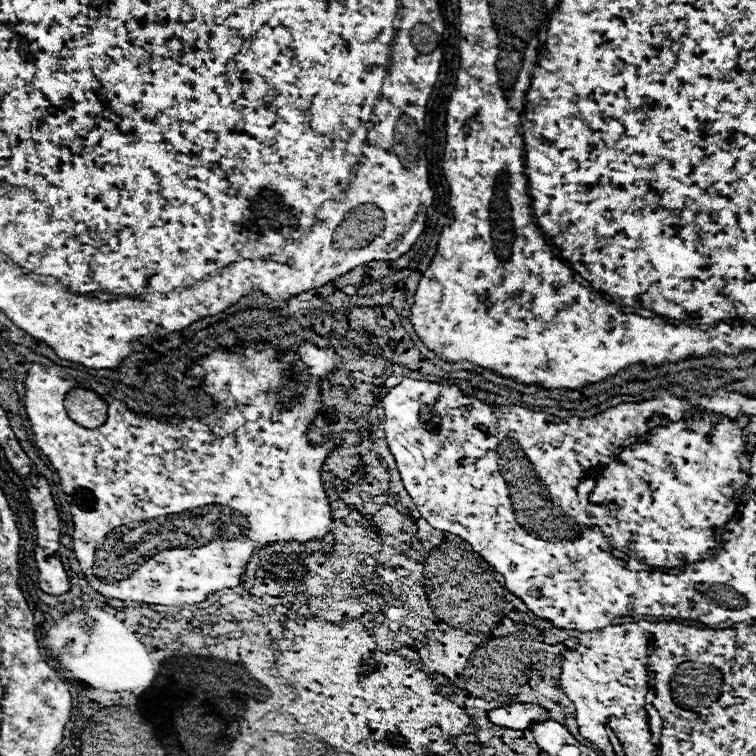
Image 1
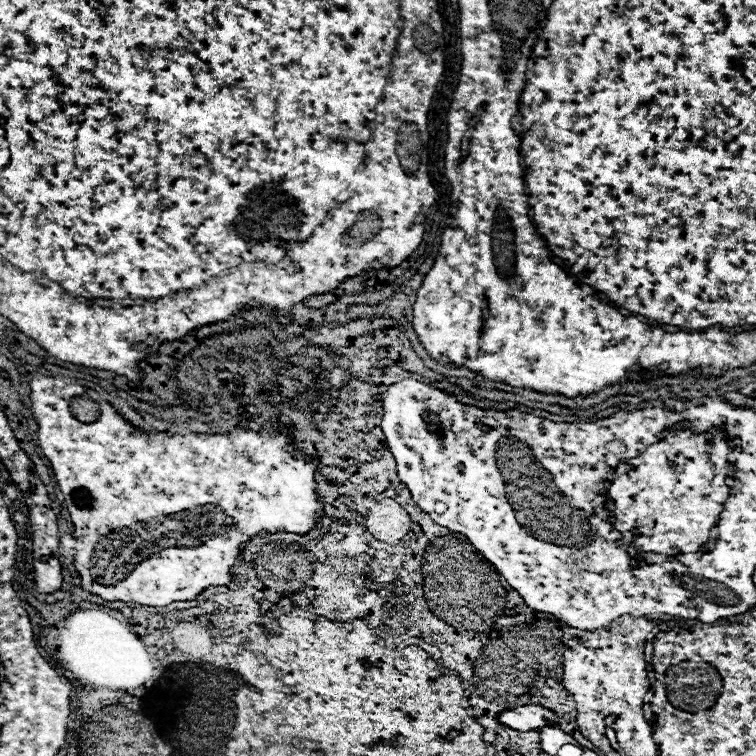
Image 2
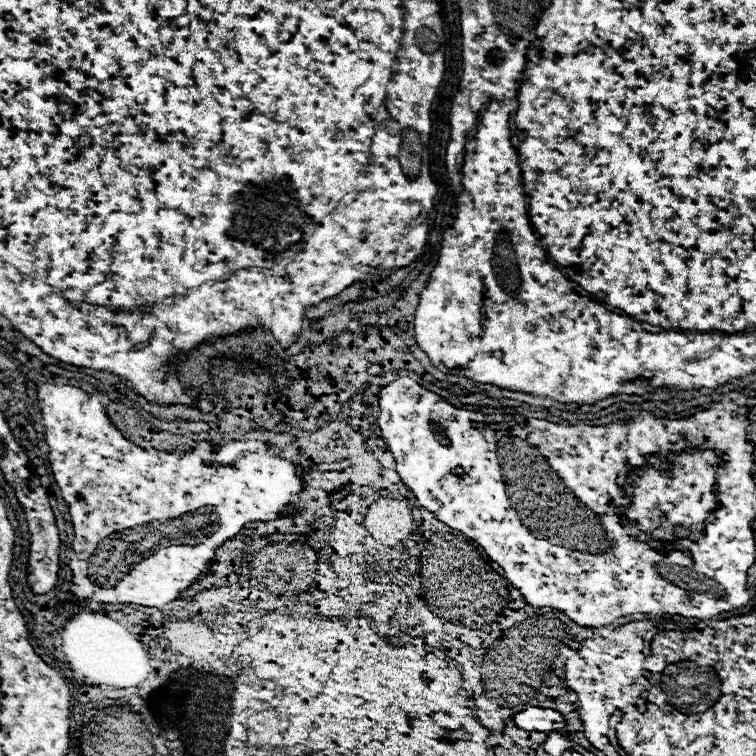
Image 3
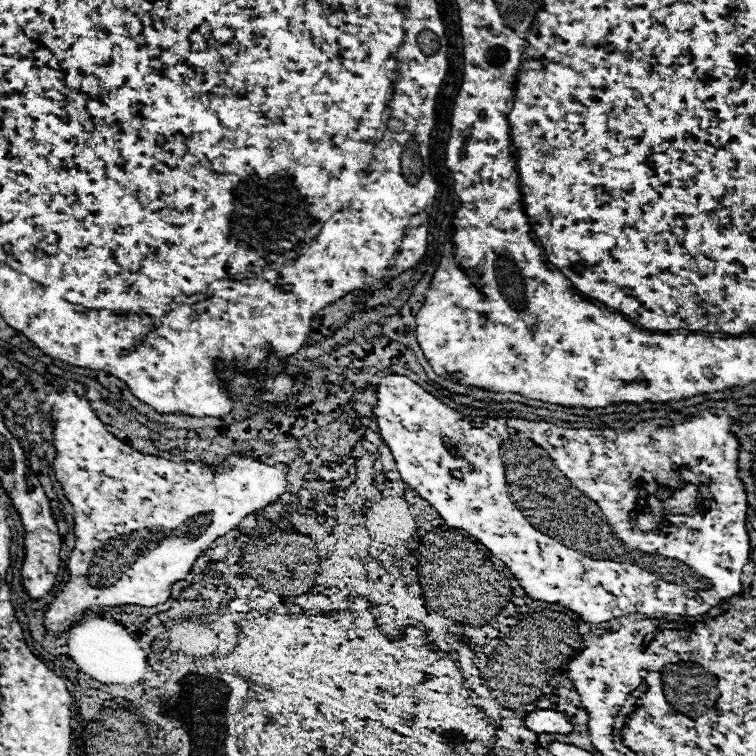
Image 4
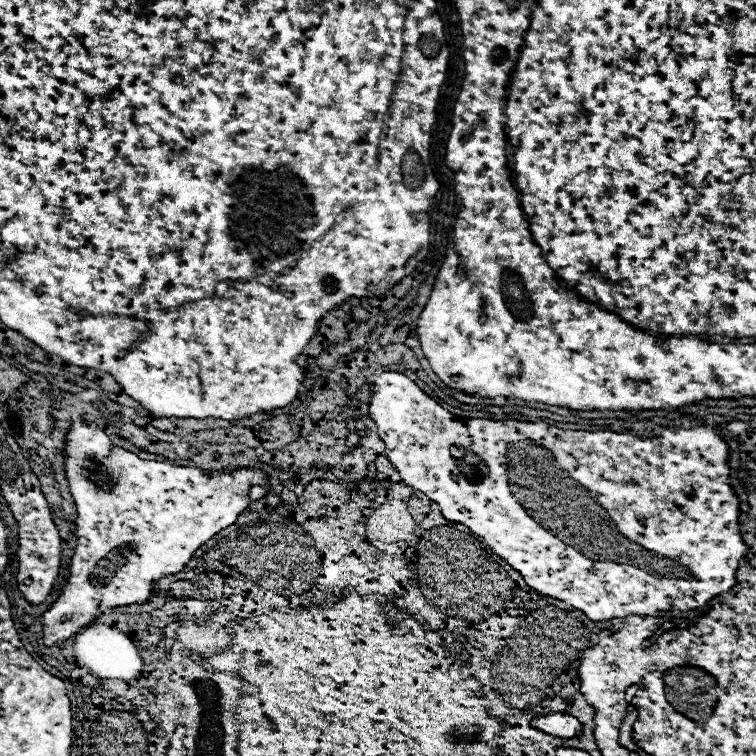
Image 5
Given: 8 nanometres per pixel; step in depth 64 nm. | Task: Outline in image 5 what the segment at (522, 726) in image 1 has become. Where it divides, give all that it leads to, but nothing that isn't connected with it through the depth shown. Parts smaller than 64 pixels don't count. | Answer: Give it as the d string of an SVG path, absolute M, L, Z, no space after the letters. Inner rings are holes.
M546 714L532 720L532 726L558 738L580 738L582 724L568 714Z

